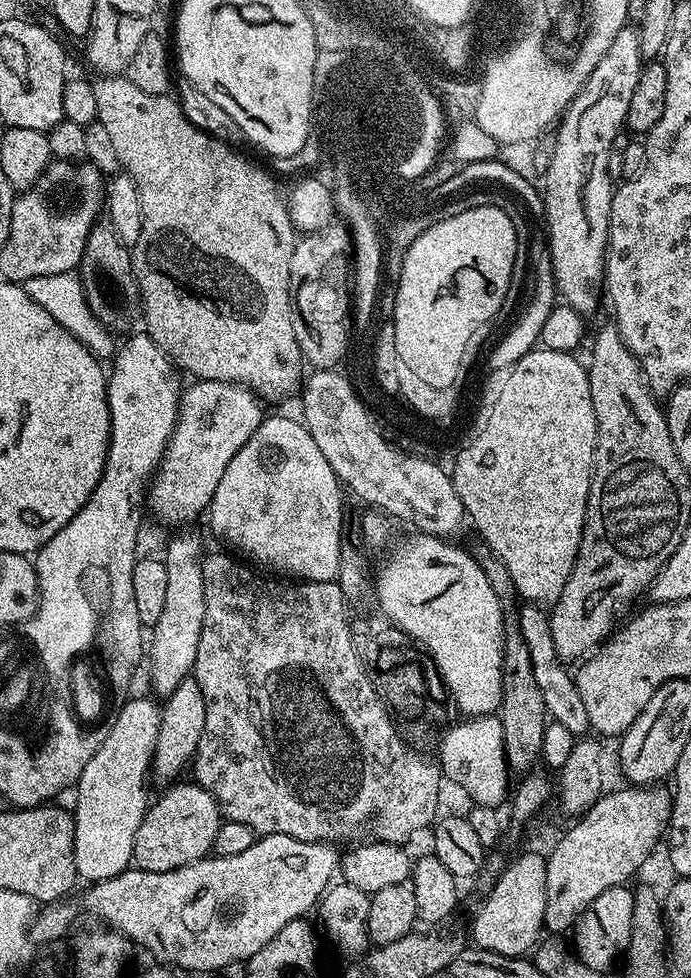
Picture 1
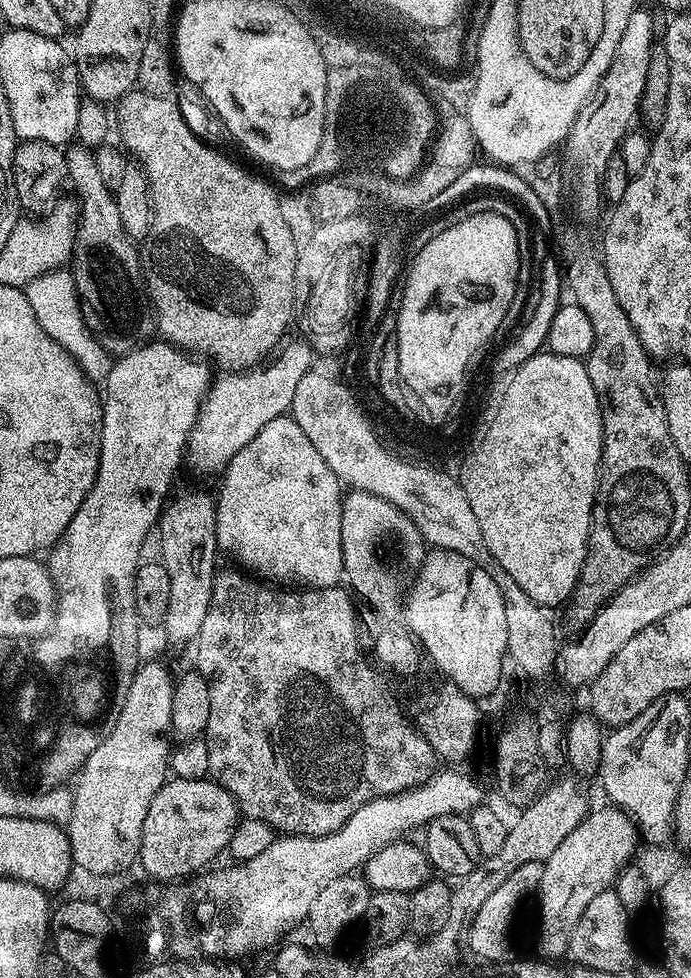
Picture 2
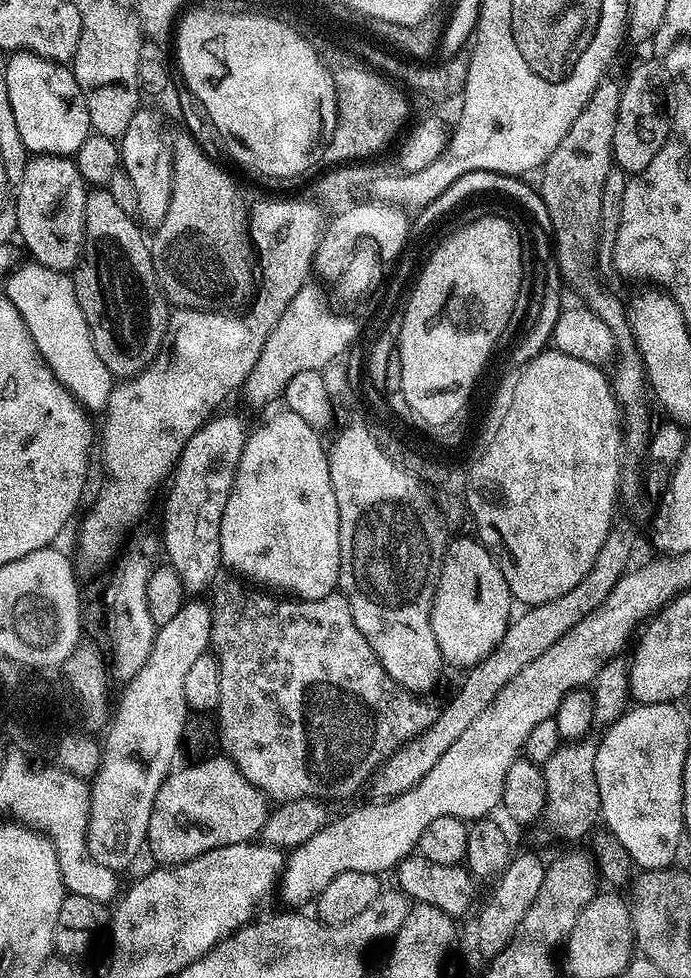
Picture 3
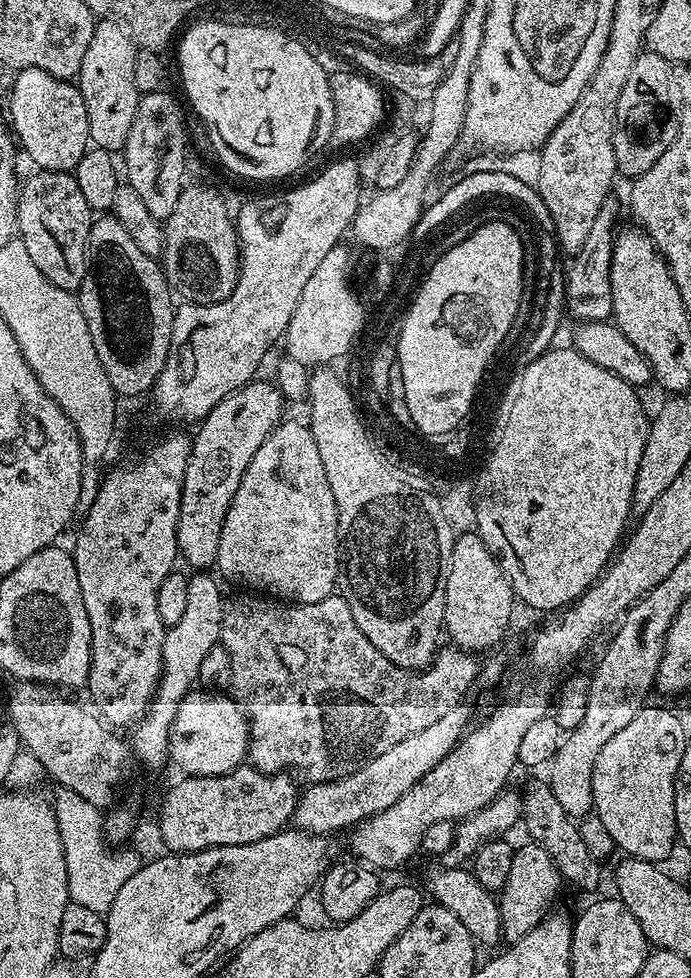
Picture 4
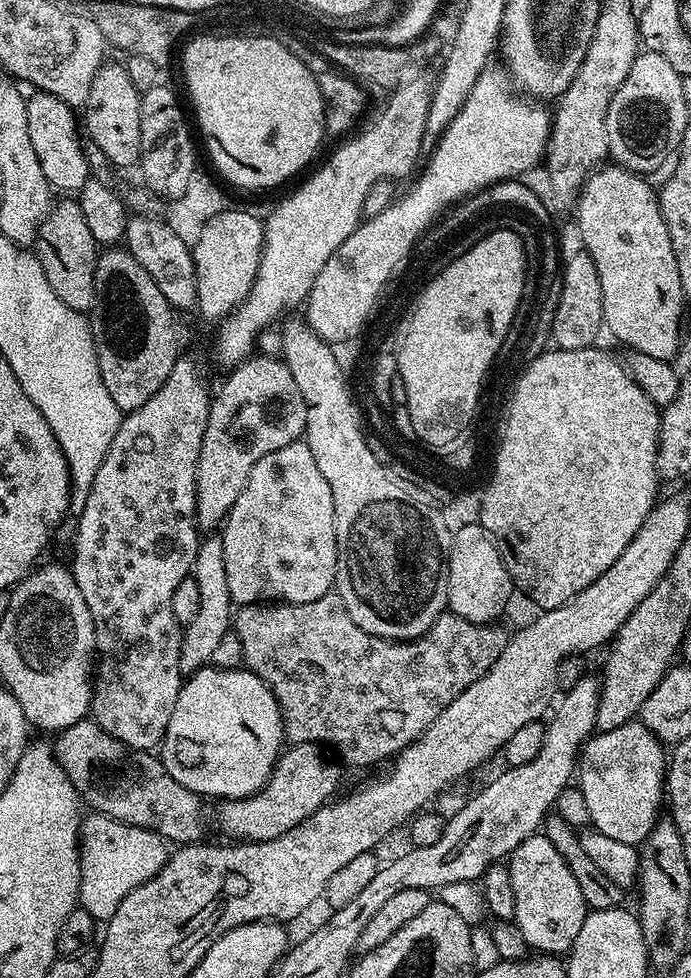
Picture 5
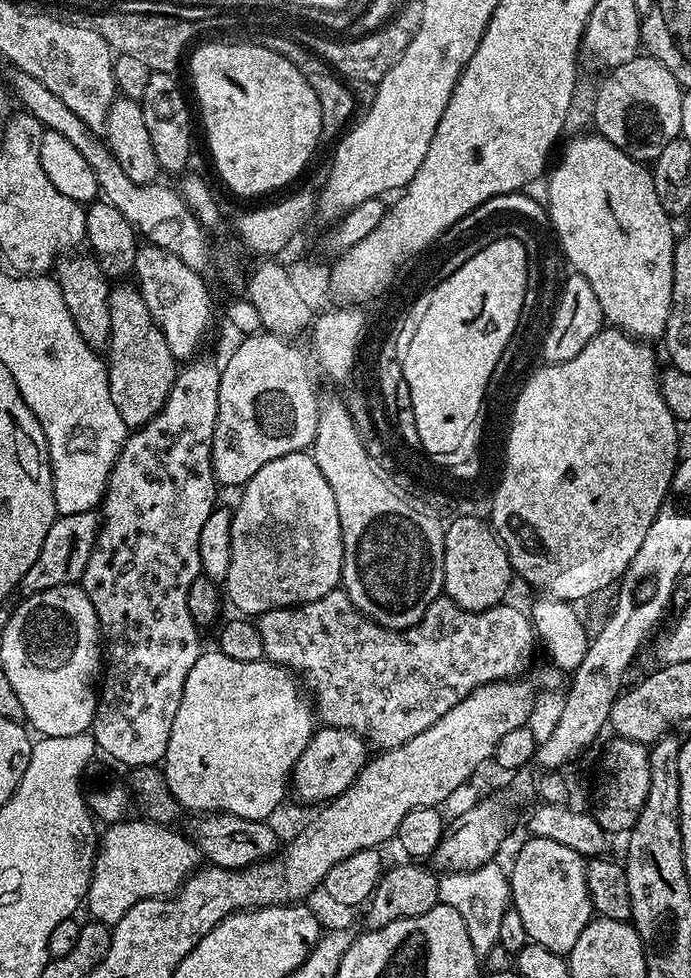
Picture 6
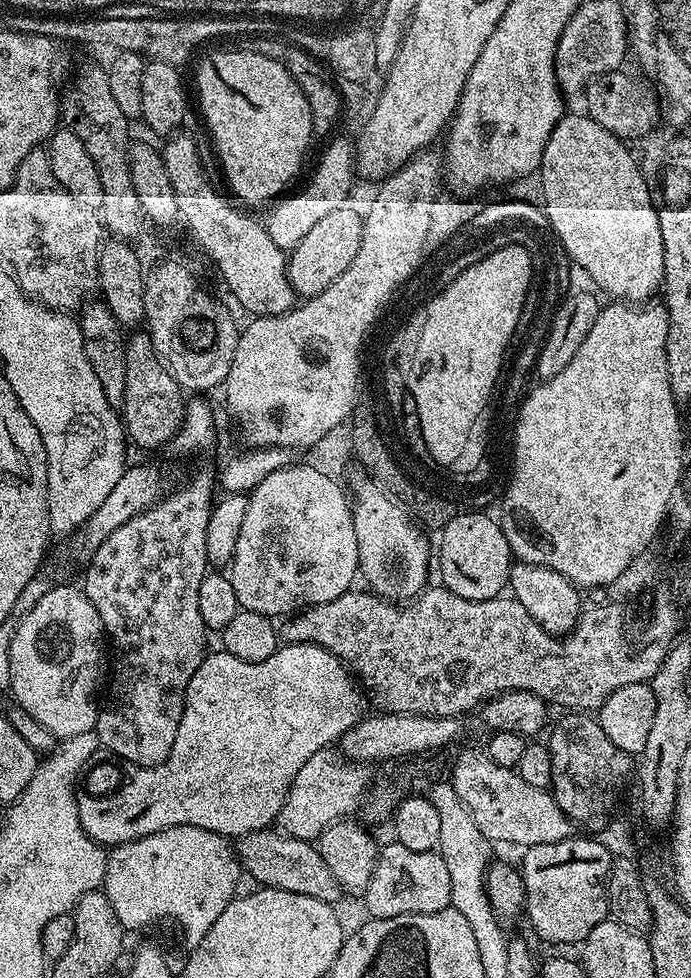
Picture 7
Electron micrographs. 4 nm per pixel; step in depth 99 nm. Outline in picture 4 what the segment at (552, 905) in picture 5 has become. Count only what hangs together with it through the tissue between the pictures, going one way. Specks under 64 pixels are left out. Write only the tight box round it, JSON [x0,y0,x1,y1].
[498,842,562,942]

